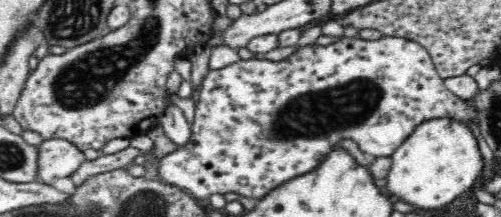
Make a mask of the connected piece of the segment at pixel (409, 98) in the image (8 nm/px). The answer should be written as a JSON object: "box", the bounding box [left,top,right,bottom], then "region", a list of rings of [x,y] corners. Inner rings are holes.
{"box":[156,36,479,200],"region":[[[346,36],[342,41],[335,41],[327,46],[310,45],[303,47],[298,52],[293,50],[283,55],[272,56],[266,61],[263,59],[240,60],[240,62],[228,68],[209,71],[204,76],[201,84],[200,101],[195,108],[195,119],[191,127],[191,140],[189,140],[189,144],[185,148],[175,150],[158,160],[156,164],[157,178],[159,181],[177,185],[199,199],[210,197],[212,194],[237,192],[237,194],[260,200],[279,185],[297,178],[297,176],[305,176],[309,172],[315,172],[329,158],[329,154],[339,148],[339,144],[343,140],[353,140],[355,144],[358,144],[361,152],[375,158],[383,158],[383,156],[390,157],[421,124],[425,124],[429,120],[448,118],[473,130],[475,128],[473,124],[479,124],[479,109],[477,109],[477,105],[473,105],[471,100],[463,99],[449,91],[443,84],[443,81],[444,78],[441,78],[441,75],[437,73],[432,58],[425,48],[412,40],[401,37],[388,36],[378,41],[369,41]]]}

